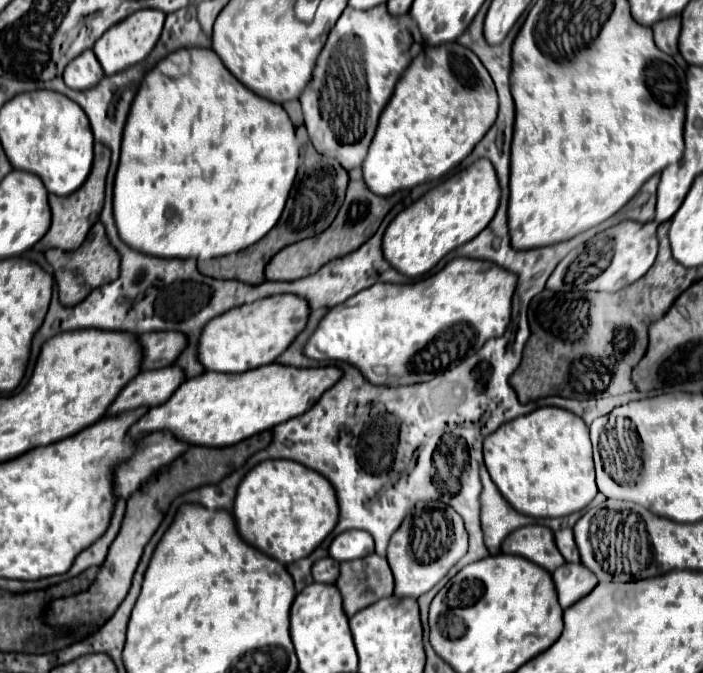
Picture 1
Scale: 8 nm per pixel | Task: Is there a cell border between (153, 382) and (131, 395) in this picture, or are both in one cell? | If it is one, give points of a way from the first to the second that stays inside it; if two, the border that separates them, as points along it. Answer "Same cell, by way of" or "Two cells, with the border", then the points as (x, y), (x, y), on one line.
Same cell, by way of (139, 385)

